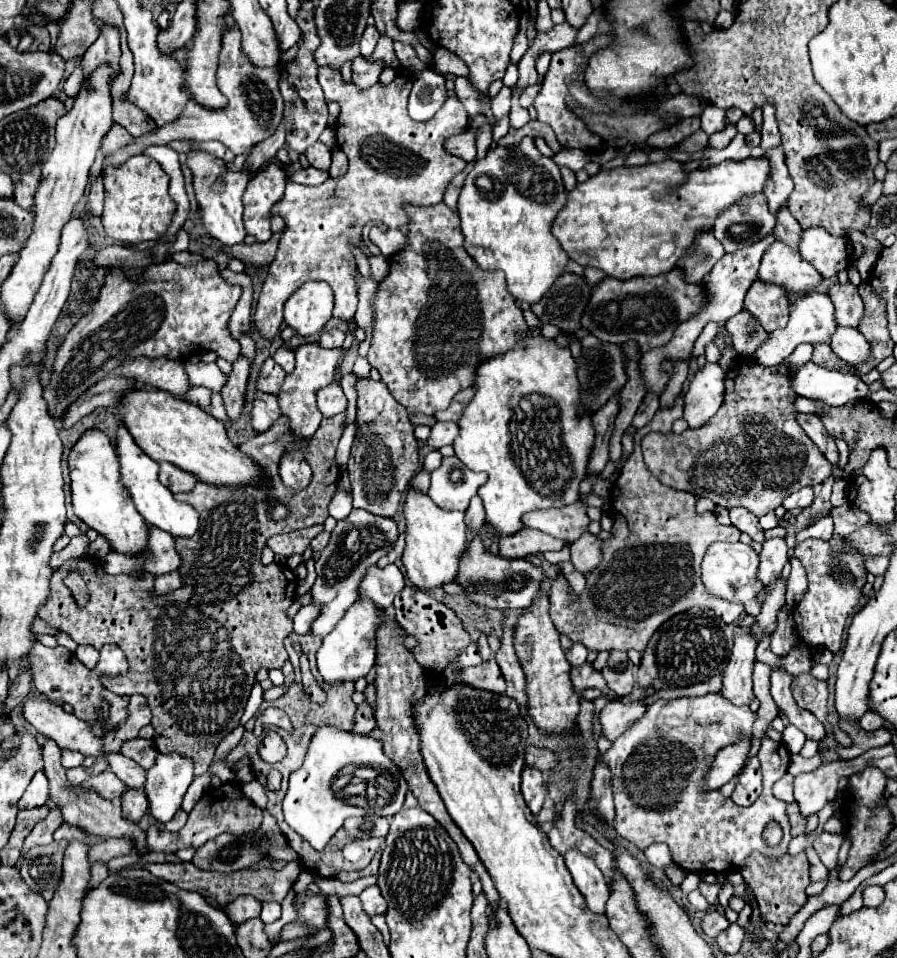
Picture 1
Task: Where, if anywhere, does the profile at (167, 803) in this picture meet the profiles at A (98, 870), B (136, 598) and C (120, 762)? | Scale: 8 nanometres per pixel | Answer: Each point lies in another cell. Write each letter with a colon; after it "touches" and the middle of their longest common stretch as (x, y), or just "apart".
A: apart
B: touches (182, 756)
C: touches (145, 778)

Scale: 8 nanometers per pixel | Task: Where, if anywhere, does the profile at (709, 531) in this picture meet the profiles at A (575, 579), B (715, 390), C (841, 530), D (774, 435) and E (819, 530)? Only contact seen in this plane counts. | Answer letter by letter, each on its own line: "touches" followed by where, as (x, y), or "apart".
A: touches (573, 589)
B: touches (683, 405)
C: apart
D: touches (652, 472)
E: apart

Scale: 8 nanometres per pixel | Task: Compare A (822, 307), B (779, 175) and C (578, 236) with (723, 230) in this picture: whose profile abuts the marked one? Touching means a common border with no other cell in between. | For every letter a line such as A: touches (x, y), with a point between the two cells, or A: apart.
A: apart
B: touches (767, 204)
C: touches (733, 204)

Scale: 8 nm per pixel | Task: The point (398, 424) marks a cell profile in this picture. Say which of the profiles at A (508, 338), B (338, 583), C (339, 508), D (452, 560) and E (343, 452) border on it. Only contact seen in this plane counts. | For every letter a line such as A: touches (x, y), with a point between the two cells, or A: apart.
A: touches (394, 397)
B: touches (372, 513)
C: touches (351, 501)
D: touches (403, 496)
E: touches (352, 443)

